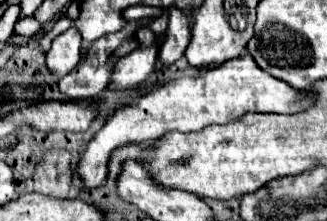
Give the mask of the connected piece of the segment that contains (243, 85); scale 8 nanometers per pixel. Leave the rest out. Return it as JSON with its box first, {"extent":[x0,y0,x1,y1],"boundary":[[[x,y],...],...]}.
{"extent":[74,54,302,190],"boundary":[[[242,54],[240,58],[226,60],[218,68],[208,70],[206,74],[198,76],[180,76],[175,72],[176,65],[160,66],[155,75],[170,75],[172,80],[164,86],[148,92],[142,96],[136,104],[122,106],[116,110],[108,122],[94,134],[90,140],[86,152],[82,154],[74,176],[82,182],[86,190],[98,188],[106,184],[108,178],[108,162],[116,148],[124,144],[136,144],[136,142],[156,142],[166,132],[178,130],[178,132],[196,132],[210,124],[224,124],[242,118],[248,112],[276,112],[276,114],[292,114],[302,110],[300,92],[288,86],[286,82],[280,82],[278,78],[266,74],[258,68],[254,58],[250,54]]]}

